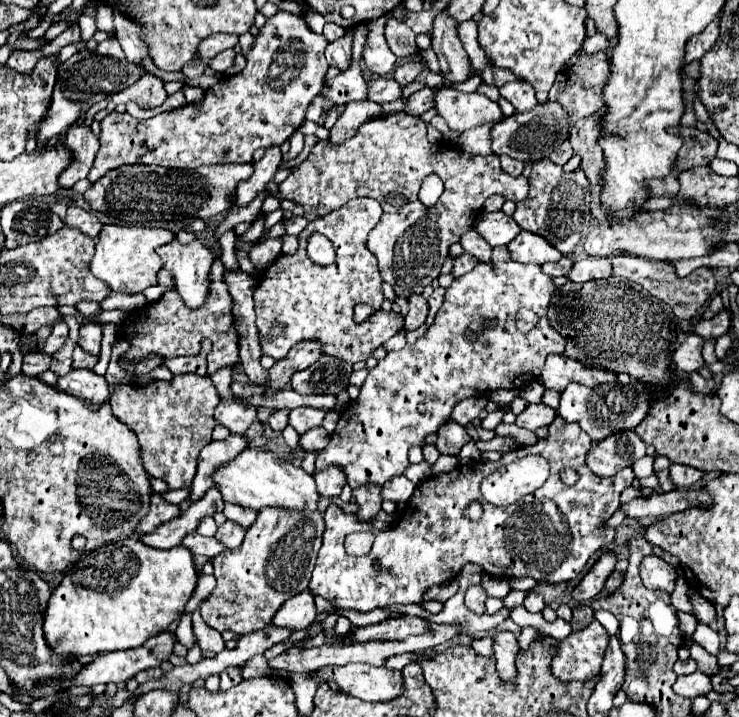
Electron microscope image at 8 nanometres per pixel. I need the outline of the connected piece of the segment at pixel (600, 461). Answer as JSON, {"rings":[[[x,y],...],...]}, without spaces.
{"rings":[[[626,430],[594,444],[586,456],[586,464],[598,476],[612,476],[642,456],[646,456],[644,442],[636,432]]]}

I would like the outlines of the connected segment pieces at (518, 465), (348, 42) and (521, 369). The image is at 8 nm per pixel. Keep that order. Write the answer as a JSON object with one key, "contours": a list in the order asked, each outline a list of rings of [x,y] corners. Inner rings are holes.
{"contours":[[[[524,456],[508,466],[500,466],[480,484],[486,502],[508,506],[538,490],[548,478],[548,462],[540,456]]],[[[346,32],[344,38],[328,44],[328,48],[326,48],[328,64],[336,66],[340,70],[346,70],[348,62],[350,62],[350,50],[352,50],[352,32]]],[[[506,246],[494,247],[492,250],[492,266],[486,262],[478,262],[478,266],[456,278],[452,286],[446,290],[446,298],[442,308],[436,312],[434,324],[428,328],[424,336],[416,340],[414,346],[406,346],[398,352],[388,352],[384,360],[378,362],[376,368],[368,370],[368,378],[360,388],[360,396],[350,402],[348,410],[340,416],[340,422],[330,438],[330,444],[324,452],[316,456],[316,470],[324,470],[328,466],[340,466],[346,474],[350,488],[360,488],[364,484],[386,484],[390,478],[404,474],[410,466],[408,448],[414,444],[422,444],[422,440],[436,432],[450,416],[456,402],[488,394],[498,388],[518,388],[524,380],[538,378],[548,354],[564,354],[564,338],[548,324],[546,310],[554,292],[552,278],[542,274],[538,264],[518,264],[510,258]],[[520,308],[530,308],[540,316],[540,322],[528,332],[518,332],[514,320]],[[486,320],[494,320],[492,326],[486,326]],[[464,330],[472,330],[478,340],[470,342],[464,338]]]]}

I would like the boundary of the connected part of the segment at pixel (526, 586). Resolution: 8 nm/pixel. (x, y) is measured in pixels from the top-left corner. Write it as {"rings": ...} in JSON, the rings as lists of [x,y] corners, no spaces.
{"rings":[[[530,577],[510,578],[509,584],[513,590],[530,591],[536,586],[537,581]]]}

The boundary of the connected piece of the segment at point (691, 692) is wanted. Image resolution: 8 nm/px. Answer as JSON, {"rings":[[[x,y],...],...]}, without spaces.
{"rings":[[[694,672],[690,676],[680,676],[674,684],[674,692],[686,698],[696,698],[696,696],[706,696],[712,690],[710,678],[704,676],[702,672]]]}

